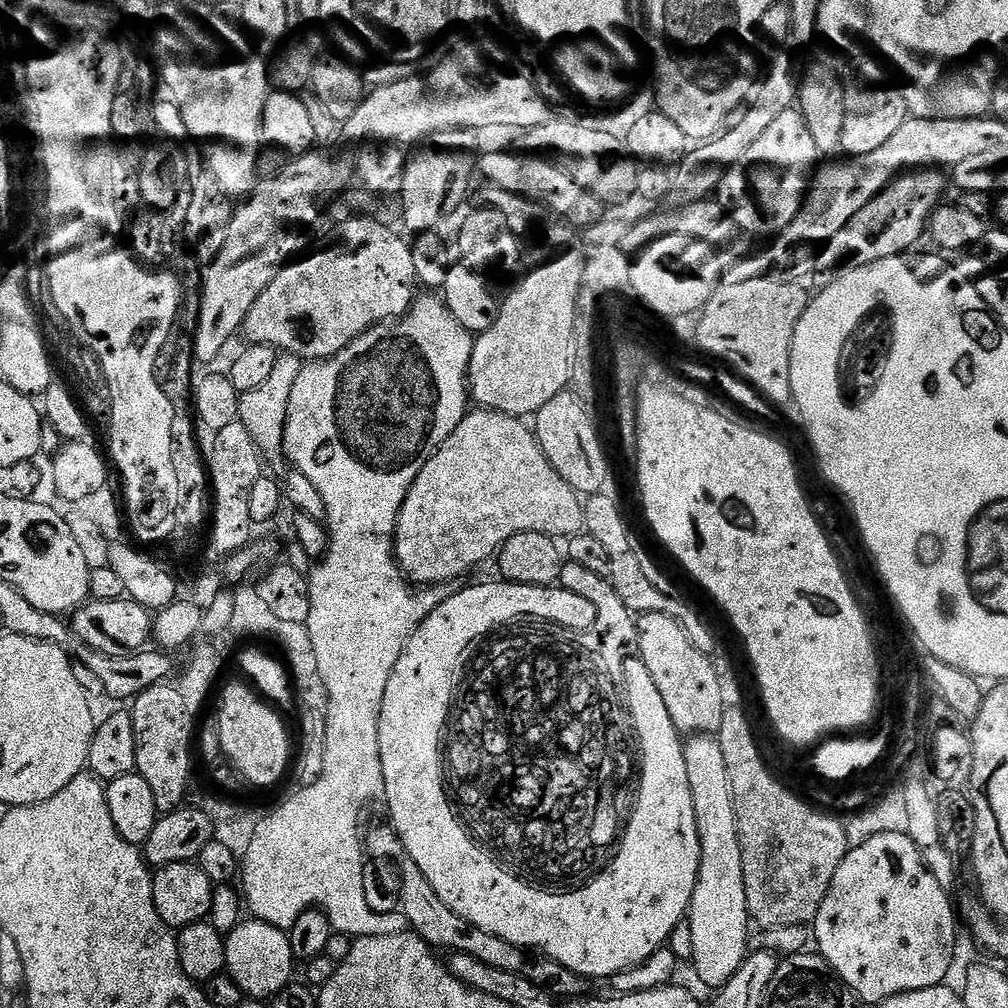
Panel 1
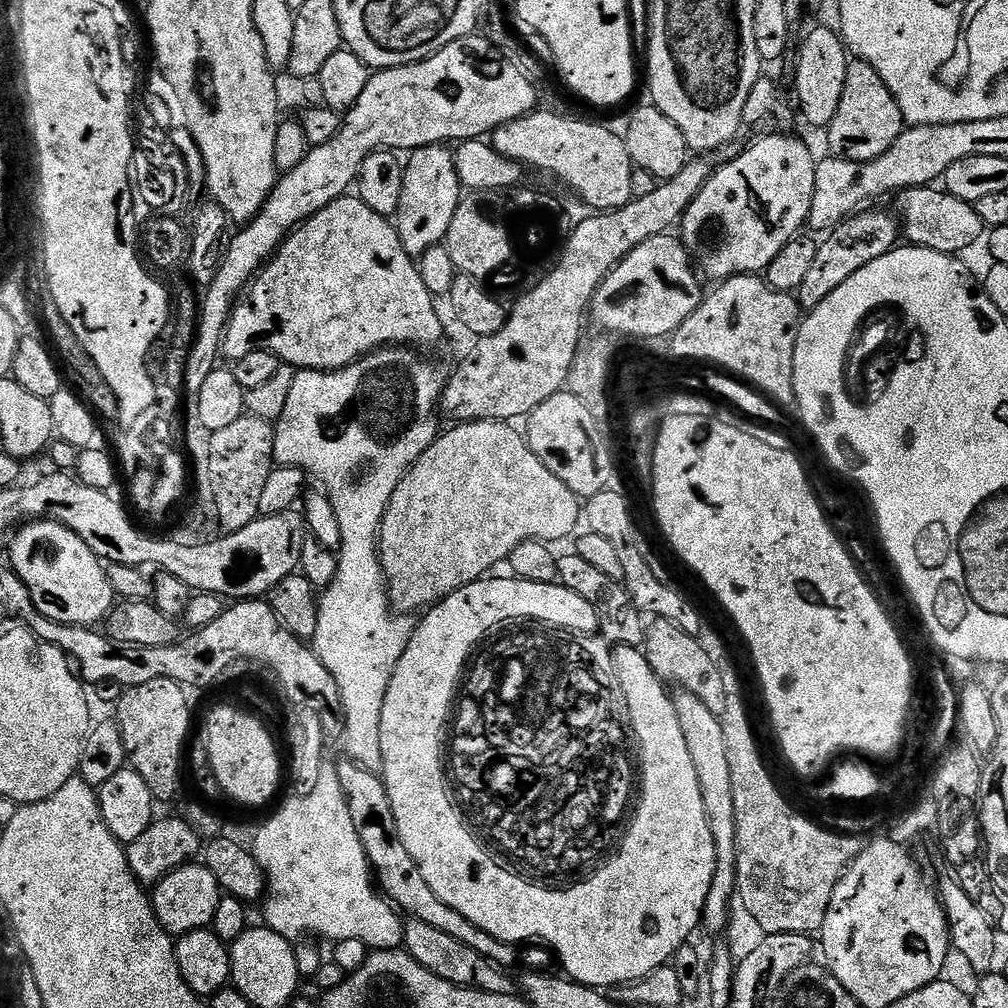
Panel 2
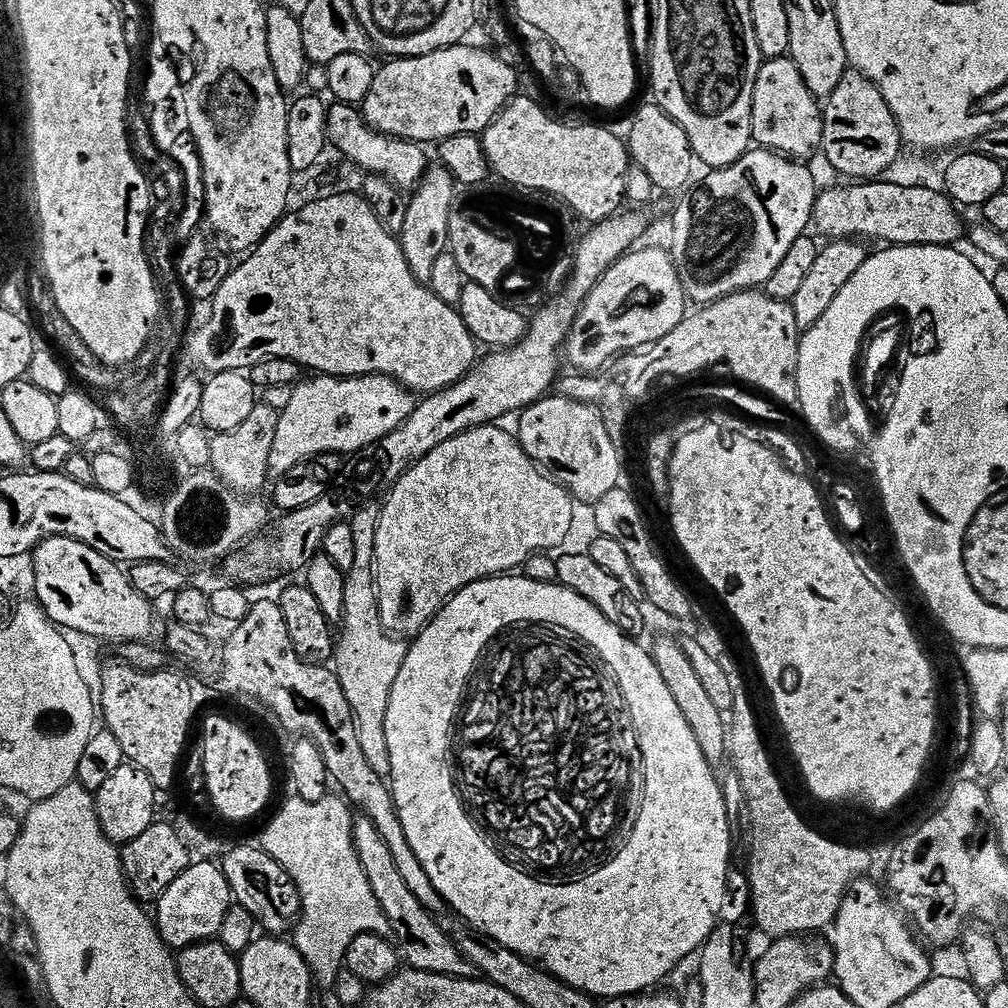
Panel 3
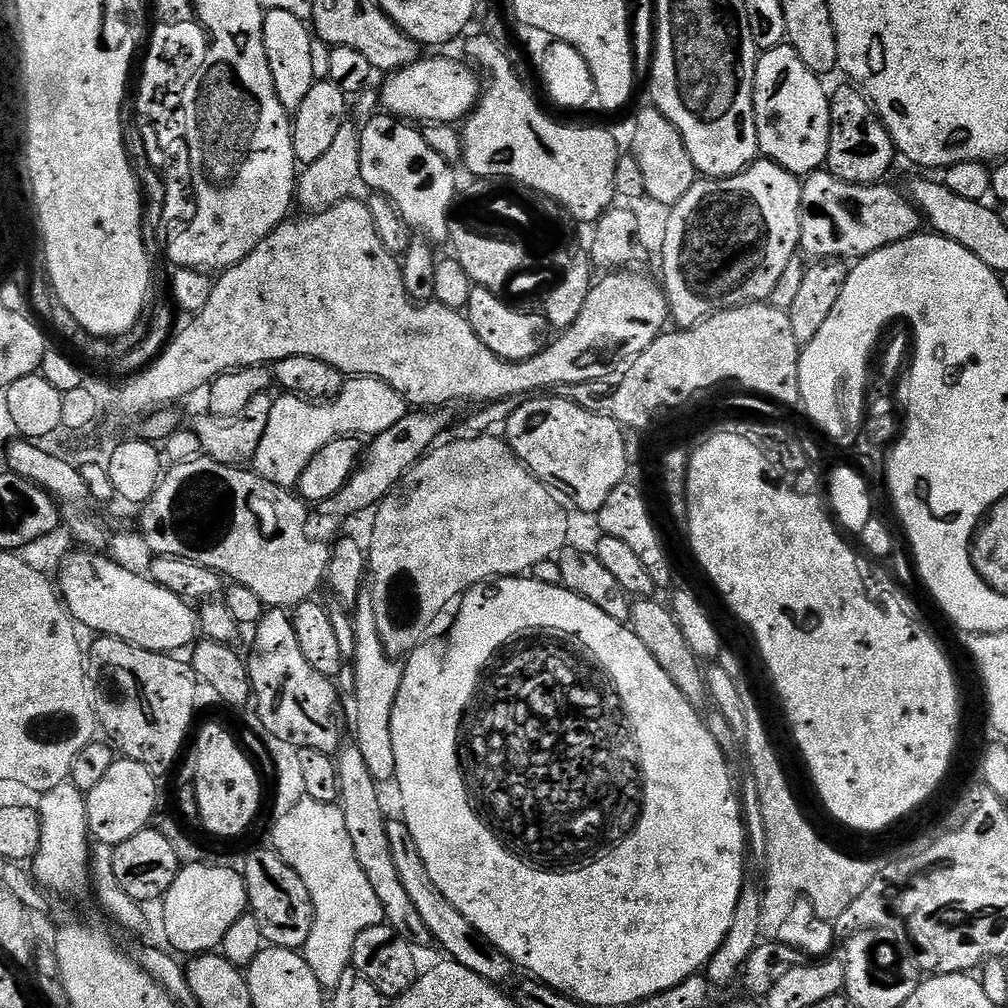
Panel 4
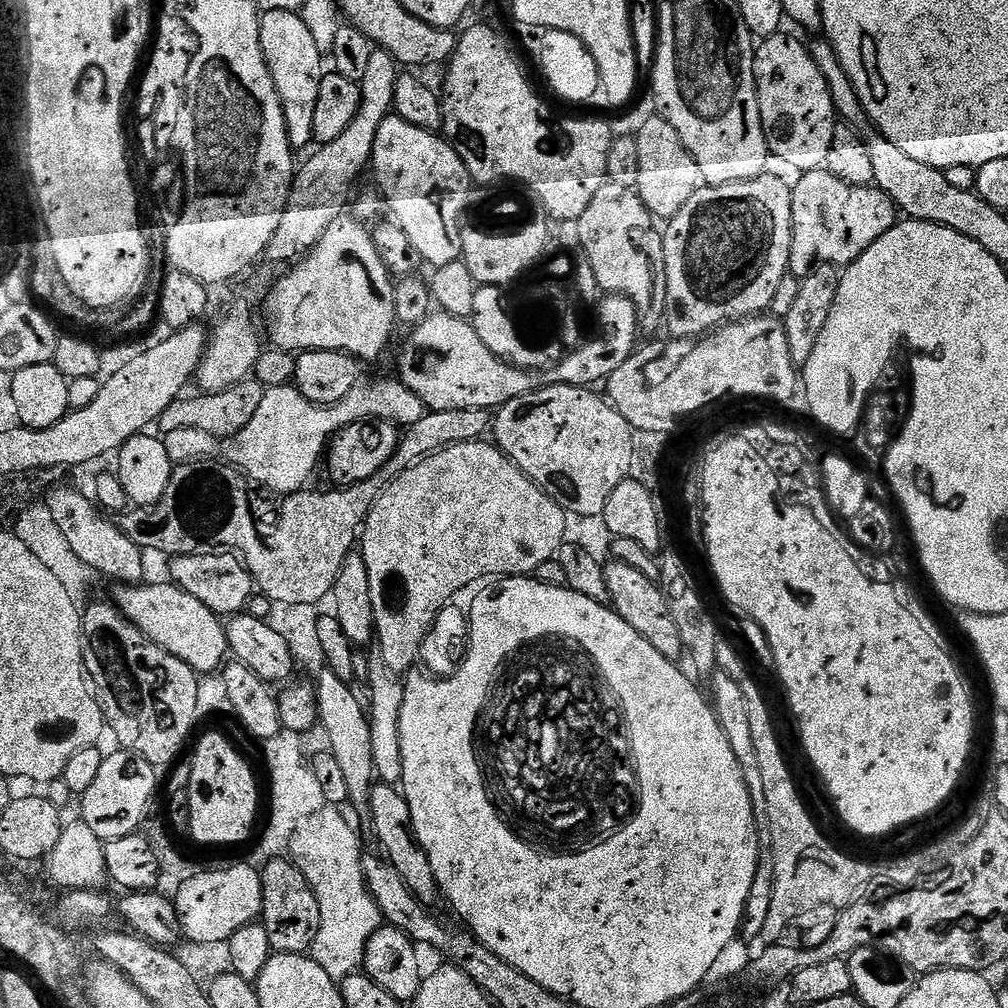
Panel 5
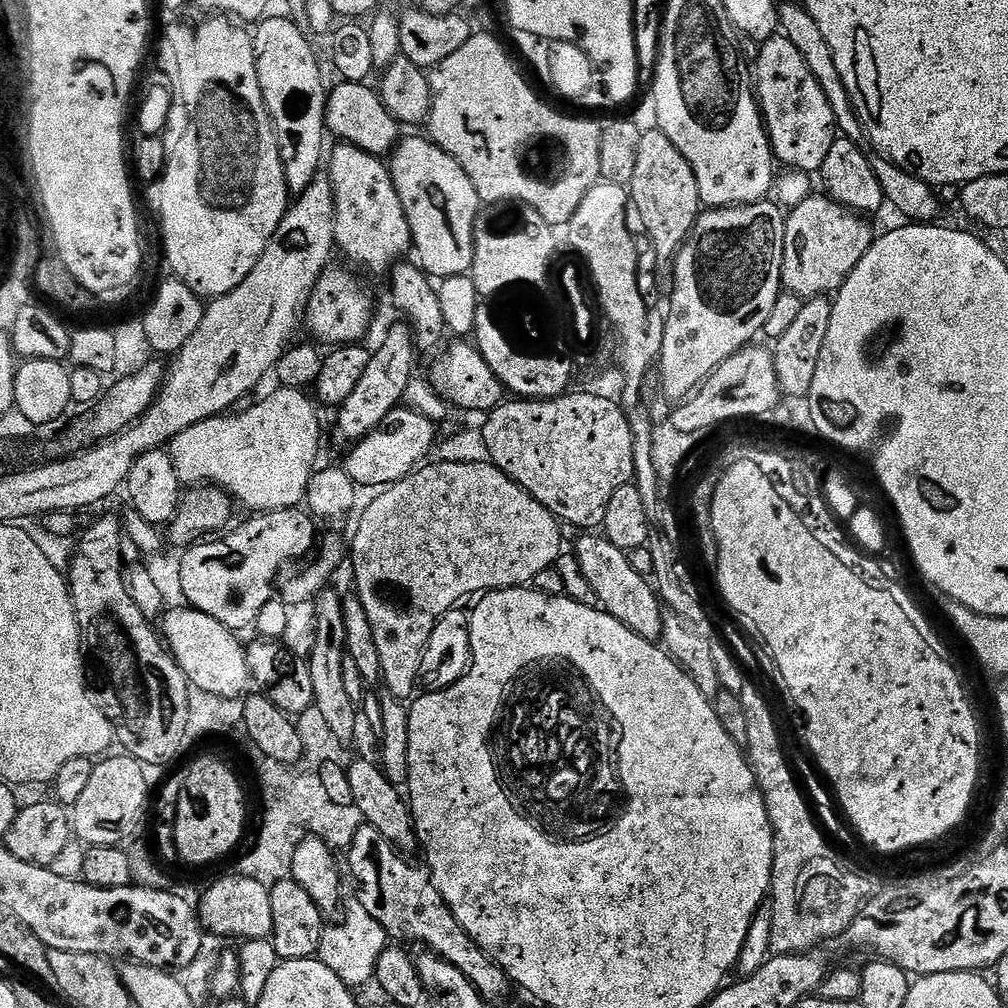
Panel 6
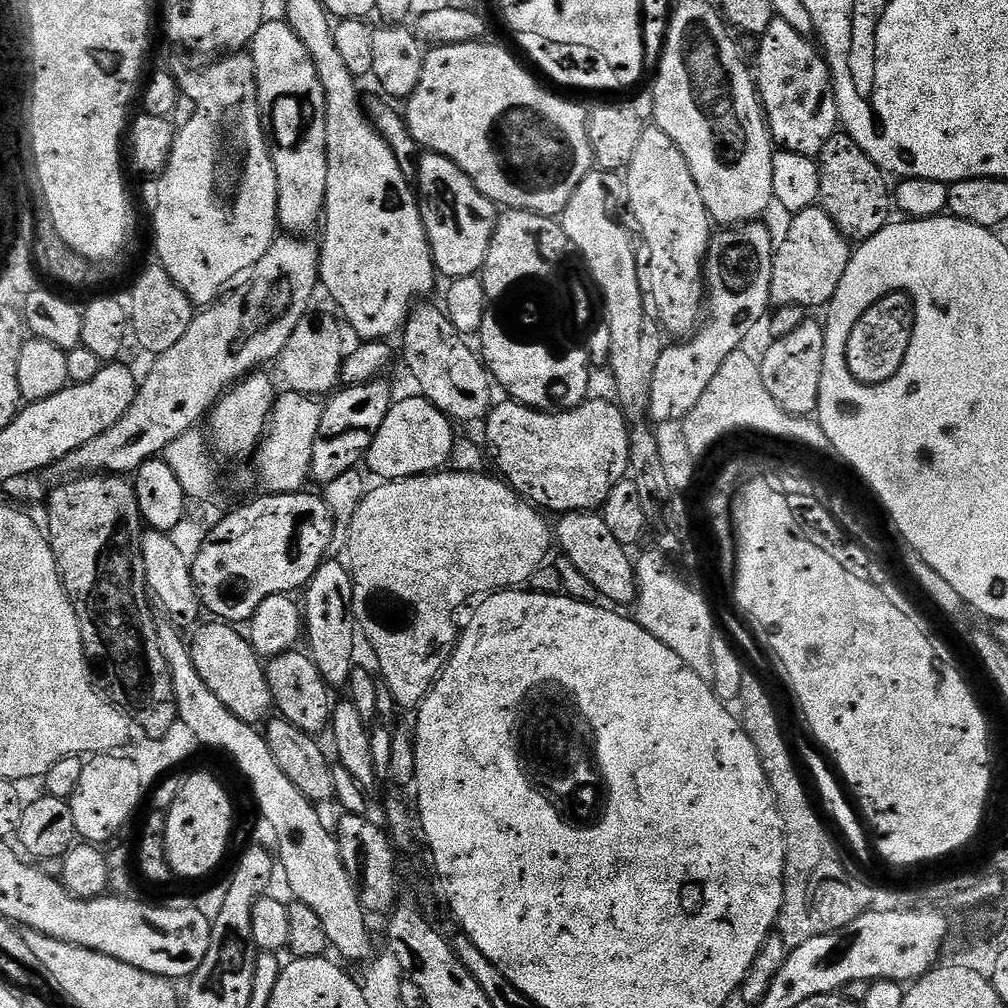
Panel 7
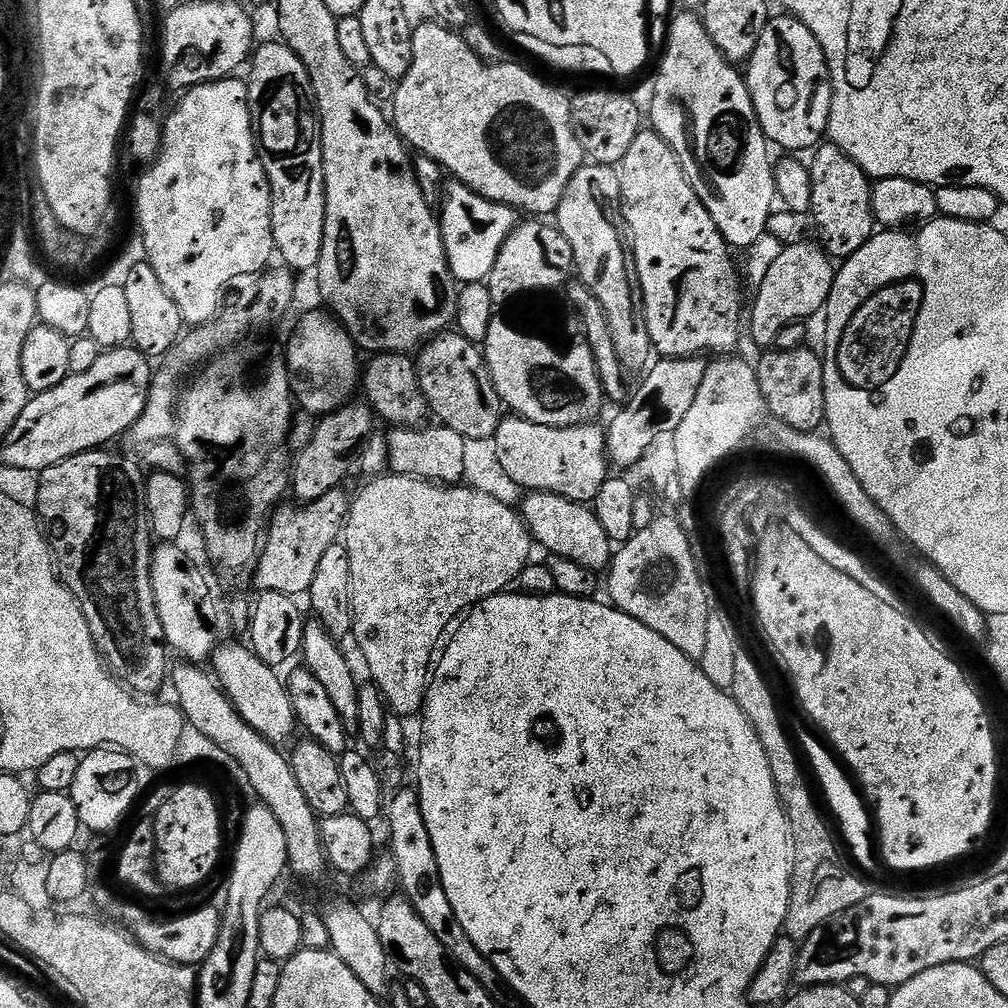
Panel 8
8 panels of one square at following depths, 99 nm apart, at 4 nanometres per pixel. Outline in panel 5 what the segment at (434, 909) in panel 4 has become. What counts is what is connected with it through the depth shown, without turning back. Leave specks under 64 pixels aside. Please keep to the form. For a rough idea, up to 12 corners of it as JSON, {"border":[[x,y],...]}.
{"border":[[388,786],[366,805],[387,863],[421,904],[438,900],[410,806]]}

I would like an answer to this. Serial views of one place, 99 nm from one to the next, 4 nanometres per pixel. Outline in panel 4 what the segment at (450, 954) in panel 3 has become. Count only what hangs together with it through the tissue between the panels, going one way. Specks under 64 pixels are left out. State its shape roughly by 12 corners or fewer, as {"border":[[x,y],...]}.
{"border":[[335,753],[338,803],[354,858],[387,925],[431,945],[390,854],[388,820],[369,757]]}

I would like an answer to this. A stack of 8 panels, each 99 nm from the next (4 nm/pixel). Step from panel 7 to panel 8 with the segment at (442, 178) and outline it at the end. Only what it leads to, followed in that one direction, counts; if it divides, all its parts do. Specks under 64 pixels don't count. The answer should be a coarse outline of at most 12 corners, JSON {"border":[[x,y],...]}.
{"border":[[459,182],[438,208],[457,281],[487,281],[517,209]]}

